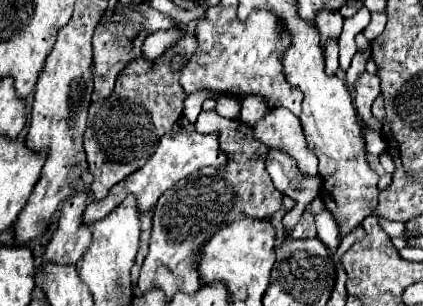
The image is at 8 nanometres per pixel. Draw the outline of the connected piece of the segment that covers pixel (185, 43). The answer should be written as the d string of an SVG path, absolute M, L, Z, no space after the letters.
M190 33L154 61L144 57L130 61L118 75L114 91L106 99L90 105L88 127L84 131L84 149L88 155L90 173L94 175L94 183L90 187L94 199L104 199L110 187L140 169L140 165L144 165L144 161L148 161L148 157L156 151L156 141L160 141L160 137L168 133L182 115L186 93L178 83L180 71L172 73L170 63L174 53L184 55L188 63L188 59L196 53L196 47L196 37Z

